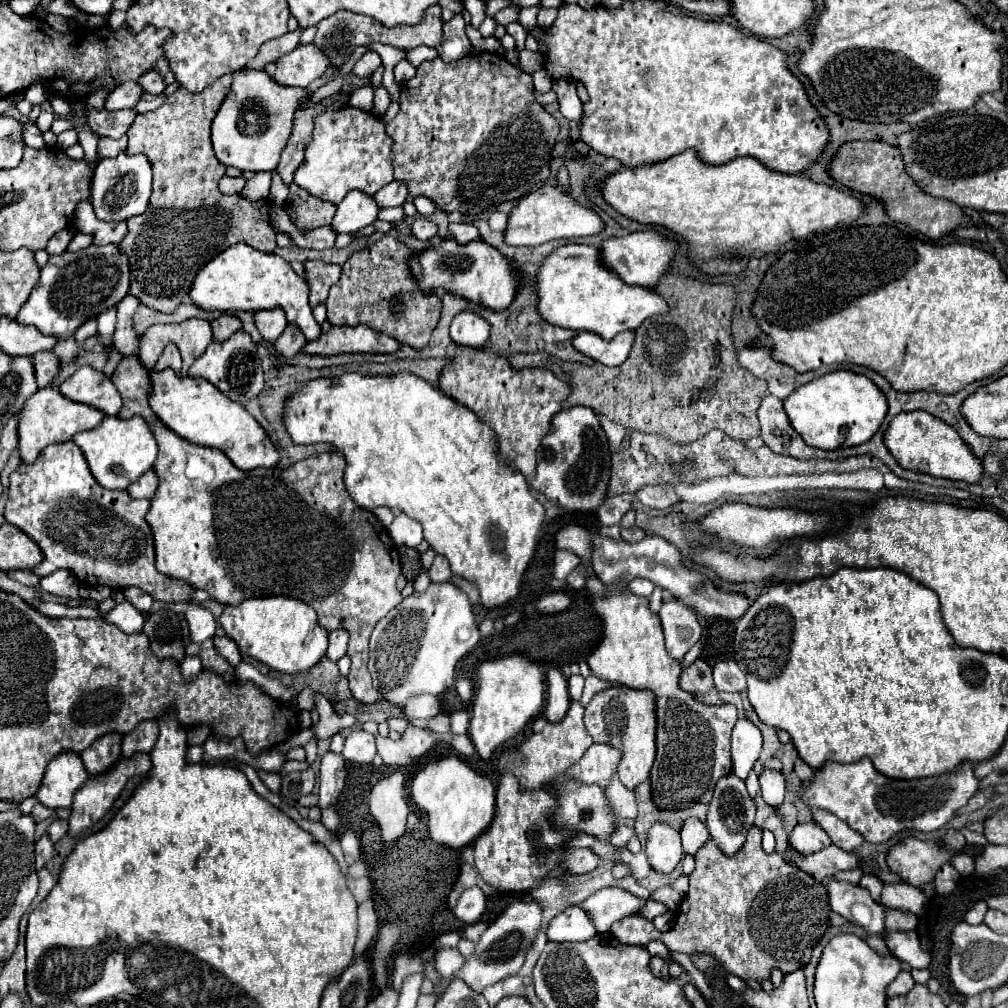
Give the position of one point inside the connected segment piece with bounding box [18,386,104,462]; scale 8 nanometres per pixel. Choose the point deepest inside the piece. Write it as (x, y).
(47, 418)

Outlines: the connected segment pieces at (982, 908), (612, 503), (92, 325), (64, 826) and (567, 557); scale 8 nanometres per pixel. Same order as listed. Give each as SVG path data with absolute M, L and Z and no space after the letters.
M976 902L976 904L974 904L974 906L972 906L968 912L966 912L964 922L968 922L968 924L982 924L986 910L988 910L986 902Z
M618 494L608 498L600 508L598 508L598 520L606 526L612 524L620 524L620 518L632 508L630 500L626 498L626 494Z
M88 320L88 324L82 324L82 326L76 330L74 340L76 340L78 346L82 346L82 344L84 344L88 338L92 338L92 336L96 336L96 320Z
M56 818L56 820L48 826L48 834L50 834L52 842L58 842L66 832L68 832L68 822L66 822L66 820Z
M566 550L556 552L556 556L554 556L554 578L564 580L578 564L580 564L580 558L576 554L566 552Z

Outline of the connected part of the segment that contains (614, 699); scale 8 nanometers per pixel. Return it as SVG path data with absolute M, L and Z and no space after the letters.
M612 686L598 692L586 706L584 724L594 742L610 744L622 752L620 782L634 790L650 776L650 768L656 758L656 698L650 690L634 690L628 686Z

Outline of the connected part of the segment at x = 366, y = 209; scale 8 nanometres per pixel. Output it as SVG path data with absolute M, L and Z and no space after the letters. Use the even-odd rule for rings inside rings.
M352 190L338 204L338 212L332 220L332 228L336 232L358 232L370 226L378 218L376 200L360 190Z

